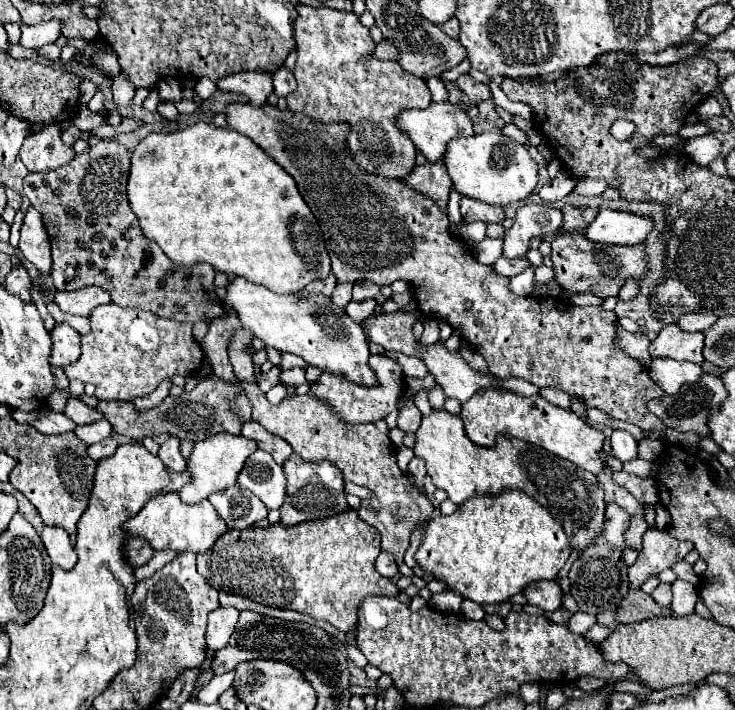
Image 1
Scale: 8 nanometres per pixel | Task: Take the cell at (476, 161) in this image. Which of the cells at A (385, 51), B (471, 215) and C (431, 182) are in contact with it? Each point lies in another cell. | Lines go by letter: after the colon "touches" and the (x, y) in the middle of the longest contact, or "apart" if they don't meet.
A: apart
B: touches (482, 201)
C: touches (447, 173)

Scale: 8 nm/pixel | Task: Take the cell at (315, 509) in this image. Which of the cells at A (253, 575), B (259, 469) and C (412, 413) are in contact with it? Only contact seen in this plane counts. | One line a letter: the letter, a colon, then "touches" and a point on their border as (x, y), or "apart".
A: touches (314, 519)
B: touches (285, 485)
C: apart

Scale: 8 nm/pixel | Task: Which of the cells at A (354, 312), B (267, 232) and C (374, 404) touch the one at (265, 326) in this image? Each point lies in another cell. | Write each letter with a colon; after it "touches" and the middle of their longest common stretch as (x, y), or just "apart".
A: touches (351, 318)
B: touches (264, 286)
C: touches (356, 383)

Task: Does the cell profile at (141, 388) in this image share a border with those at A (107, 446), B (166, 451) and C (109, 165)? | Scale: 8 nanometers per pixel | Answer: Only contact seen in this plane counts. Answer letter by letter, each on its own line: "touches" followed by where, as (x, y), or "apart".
A: apart
B: apart
C: touches (151, 313)

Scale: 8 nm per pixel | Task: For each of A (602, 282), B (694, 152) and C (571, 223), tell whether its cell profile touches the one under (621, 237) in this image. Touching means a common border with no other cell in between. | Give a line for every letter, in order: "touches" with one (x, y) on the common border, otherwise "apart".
A: touches (606, 245)
B: apart
C: touches (591, 222)

